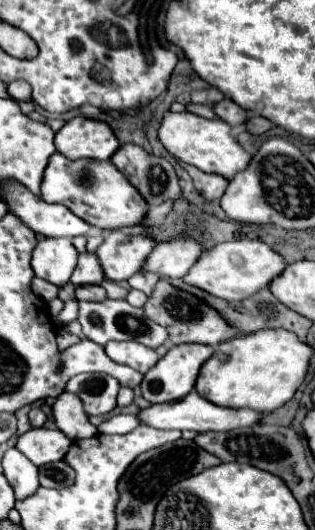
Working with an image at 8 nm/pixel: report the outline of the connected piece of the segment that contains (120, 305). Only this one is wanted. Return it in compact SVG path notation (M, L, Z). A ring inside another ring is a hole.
M105 299L101 303L79 303L79 323L83 327L83 335L91 341L95 341L97 345L105 347L109 341L129 341L135 339L137 343L143 343L151 349L163 345L167 341L167 331L165 327L153 323L151 319L145 319L143 309L137 309L133 305L129 305L127 301L113 301L113 299Z

